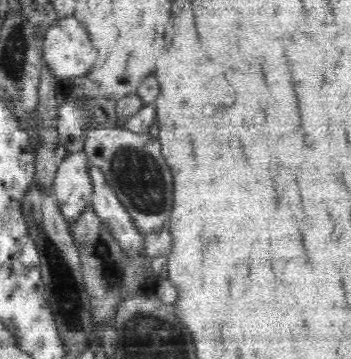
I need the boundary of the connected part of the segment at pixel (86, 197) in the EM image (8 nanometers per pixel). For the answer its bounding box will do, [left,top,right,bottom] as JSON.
[53,151,93,219]

